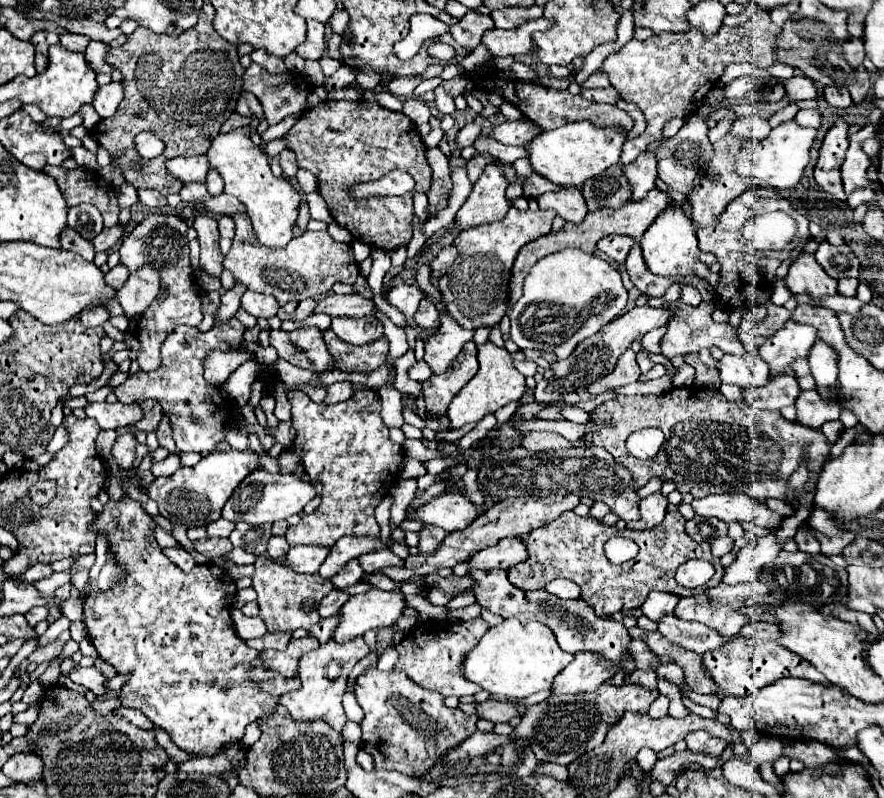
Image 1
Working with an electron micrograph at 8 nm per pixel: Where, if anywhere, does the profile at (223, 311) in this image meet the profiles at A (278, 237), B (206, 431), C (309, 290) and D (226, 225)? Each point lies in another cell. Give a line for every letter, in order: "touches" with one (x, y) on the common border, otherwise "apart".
A: apart
B: touches (225, 321)
C: touches (243, 285)
D: apart

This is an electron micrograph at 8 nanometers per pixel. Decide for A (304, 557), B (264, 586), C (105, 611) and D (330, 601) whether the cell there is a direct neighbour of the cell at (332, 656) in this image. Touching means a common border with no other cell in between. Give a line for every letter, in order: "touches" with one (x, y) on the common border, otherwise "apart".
A: apart
B: apart
C: touches (290, 690)
D: apart

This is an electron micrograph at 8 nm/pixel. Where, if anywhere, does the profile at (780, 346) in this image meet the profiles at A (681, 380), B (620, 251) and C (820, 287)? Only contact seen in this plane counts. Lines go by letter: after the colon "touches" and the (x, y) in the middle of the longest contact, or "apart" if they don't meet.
A: apart
B: apart
C: apart

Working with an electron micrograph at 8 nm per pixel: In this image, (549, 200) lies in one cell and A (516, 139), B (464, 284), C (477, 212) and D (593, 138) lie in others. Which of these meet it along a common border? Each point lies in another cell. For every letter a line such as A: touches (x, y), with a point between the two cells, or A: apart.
A: apart
B: touches (550, 208)
C: apart
D: touches (572, 185)

